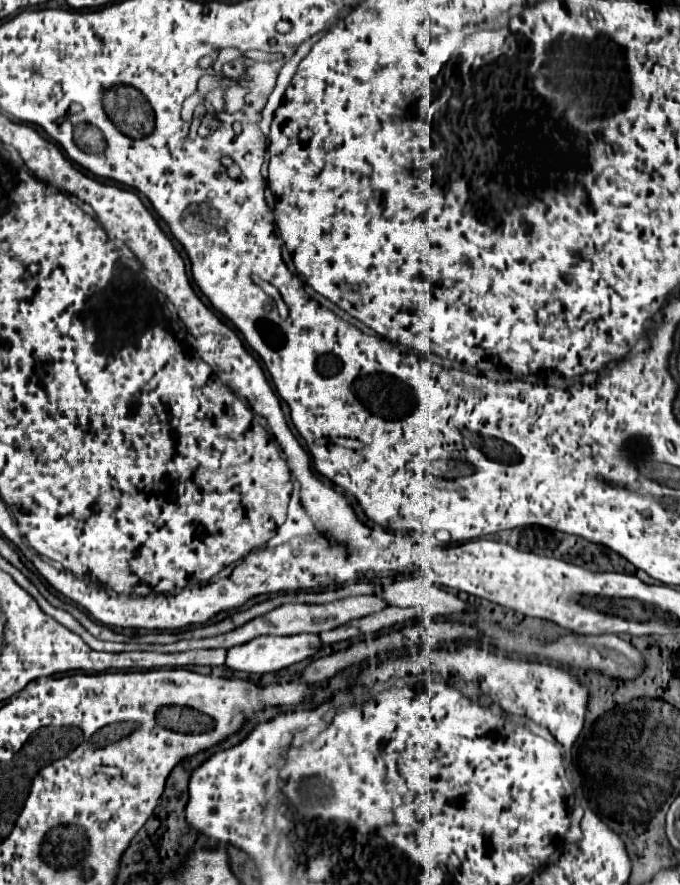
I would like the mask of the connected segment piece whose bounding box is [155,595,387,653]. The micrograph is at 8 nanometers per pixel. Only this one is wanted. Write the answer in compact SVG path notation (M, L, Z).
M361 595L361 597L345 597L341 601L331 601L325 605L307 605L307 603L283 603L279 607L275 607L273 611L255 617L251 621L247 621L245 625L223 633L223 635L215 635L215 637L207 637L207 639L191 639L191 641L177 641L177 643L169 643L169 645L155 645L155 651L161 653L175 653L175 651L187 651L187 649L211 649L211 647L223 647L229 649L233 645L243 645L247 641L251 641L253 637L259 635L297 635L297 633L321 633L327 629L335 629L339 625L345 625L351 619L359 619L365 617L369 613L381 611L383 607L387 607L385 601L381 601L379 597L373 595Z

